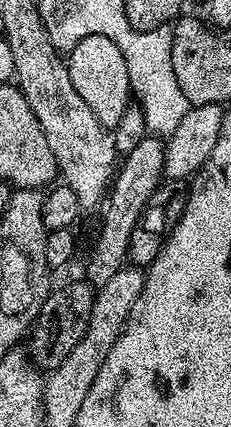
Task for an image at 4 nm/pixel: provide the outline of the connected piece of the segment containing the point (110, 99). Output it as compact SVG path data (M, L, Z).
M106 33L86 35L86 39L79 41L67 54L66 64L74 89L86 101L86 106L90 107L105 128L115 130L118 119L122 119L128 109L130 94L134 89L134 77L128 68L128 58L122 55L119 44Z

